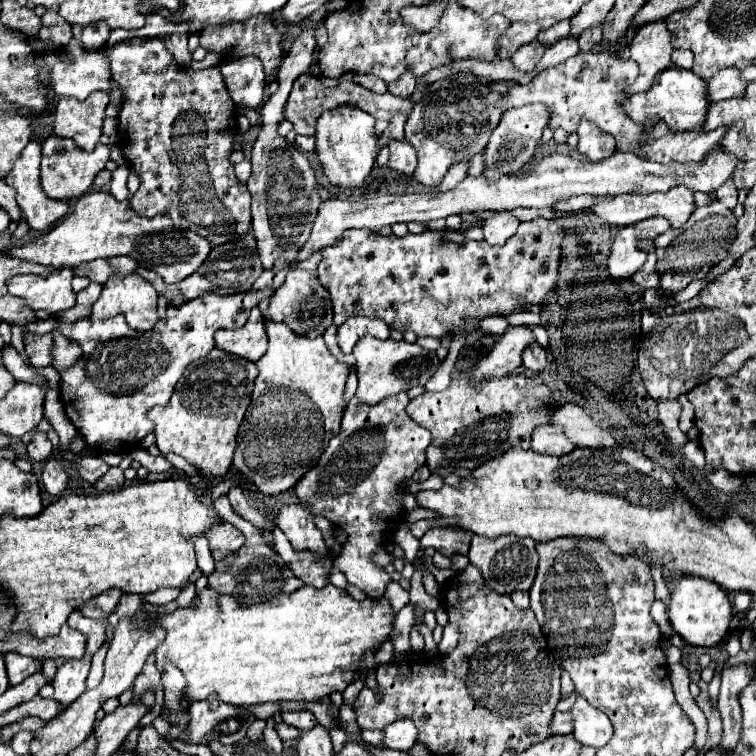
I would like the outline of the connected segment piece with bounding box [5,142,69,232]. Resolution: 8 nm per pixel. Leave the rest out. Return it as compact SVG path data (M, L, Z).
M29 142L21 152L21 158L15 162L13 170L7 174L5 182L17 190L17 202L27 224L33 230L47 230L53 222L63 218L69 210L69 204L63 200L49 200L39 184L39 164L41 164L41 146Z

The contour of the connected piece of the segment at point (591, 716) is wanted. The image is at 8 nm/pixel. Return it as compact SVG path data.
M581 696L577 698L575 706L571 708L571 714L575 716L573 736L583 746L601 748L611 740L613 726L609 722L609 718L603 712L595 710L585 698L581 698Z

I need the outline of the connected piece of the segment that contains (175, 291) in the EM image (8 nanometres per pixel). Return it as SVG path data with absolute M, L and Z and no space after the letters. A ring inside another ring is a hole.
M137 268L137 274L143 276L147 282L151 282L151 284L155 286L155 290L157 290L159 296L181 296L181 294L179 294L179 288L177 288L175 284L165 284L155 272L145 270L145 268Z

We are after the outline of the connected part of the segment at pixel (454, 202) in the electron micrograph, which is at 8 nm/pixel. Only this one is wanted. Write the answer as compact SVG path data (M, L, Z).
M717 148L709 152L705 162L697 164L657 164L645 160L633 152L615 152L613 156L601 162L581 162L573 156L547 156L535 170L531 172L517 172L513 176L501 176L497 180L485 180L485 176L465 178L453 190L437 196L435 190L427 192L413 192L413 194L389 194L389 192L375 192L365 194L359 200L325 200L319 208L317 220L313 224L313 232L309 242L299 252L299 260L311 256L329 244L335 244L341 234L349 228L367 228L377 232L383 226L393 226L395 222L423 222L423 224L437 224L451 214L463 214L471 210L513 210L519 206L527 208L553 208L557 202L567 200L579 194L603 196L603 194L651 194L651 192L667 192L673 186L687 186L691 190L701 192L715 192L725 180L731 178L735 168L733 156L725 154L725 150Z

